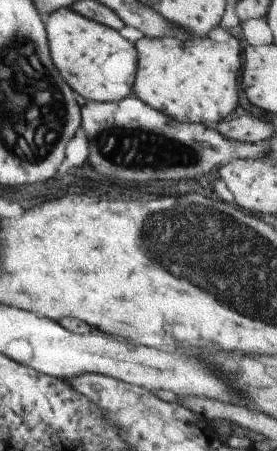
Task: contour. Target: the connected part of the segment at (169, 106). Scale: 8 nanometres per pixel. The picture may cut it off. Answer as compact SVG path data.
M235 34L226 41L216 42L203 36L201 39L177 39L174 37L154 37L142 36L140 40L134 42L137 52L135 77L132 83L132 94L138 96L145 105L154 108L158 112L170 116L177 121L187 123L218 122L220 118L225 120L232 116L236 108L236 78L240 72L240 50Z

